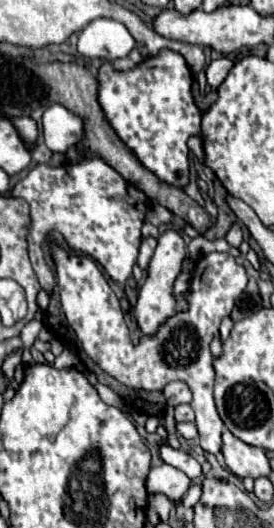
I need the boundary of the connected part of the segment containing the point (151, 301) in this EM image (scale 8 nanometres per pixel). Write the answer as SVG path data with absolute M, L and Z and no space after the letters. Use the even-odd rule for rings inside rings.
M167 229L165 233L159 235L157 239L157 247L155 247L155 255L149 263L149 269L147 269L147 281L143 283L141 291L139 291L139 299L137 299L137 323L141 327L143 333L147 335L153 335L157 331L157 327L171 315L175 315L177 311L185 309L185 301L177 301L175 295L173 295L173 281L175 277L179 275L181 271L181 263L185 259L185 241L181 237L179 231L175 229Z

